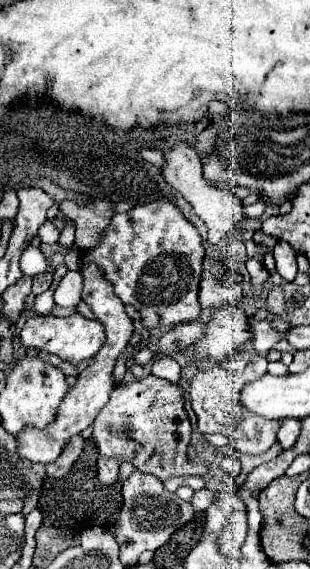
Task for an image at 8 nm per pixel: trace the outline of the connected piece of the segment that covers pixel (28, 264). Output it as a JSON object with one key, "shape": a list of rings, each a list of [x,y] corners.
{"shape":[[[29,247],[23,255],[21,255],[21,269],[23,269],[23,275],[25,277],[35,277],[43,271],[47,271],[47,261],[45,261],[45,255],[41,253],[39,247]]]}

